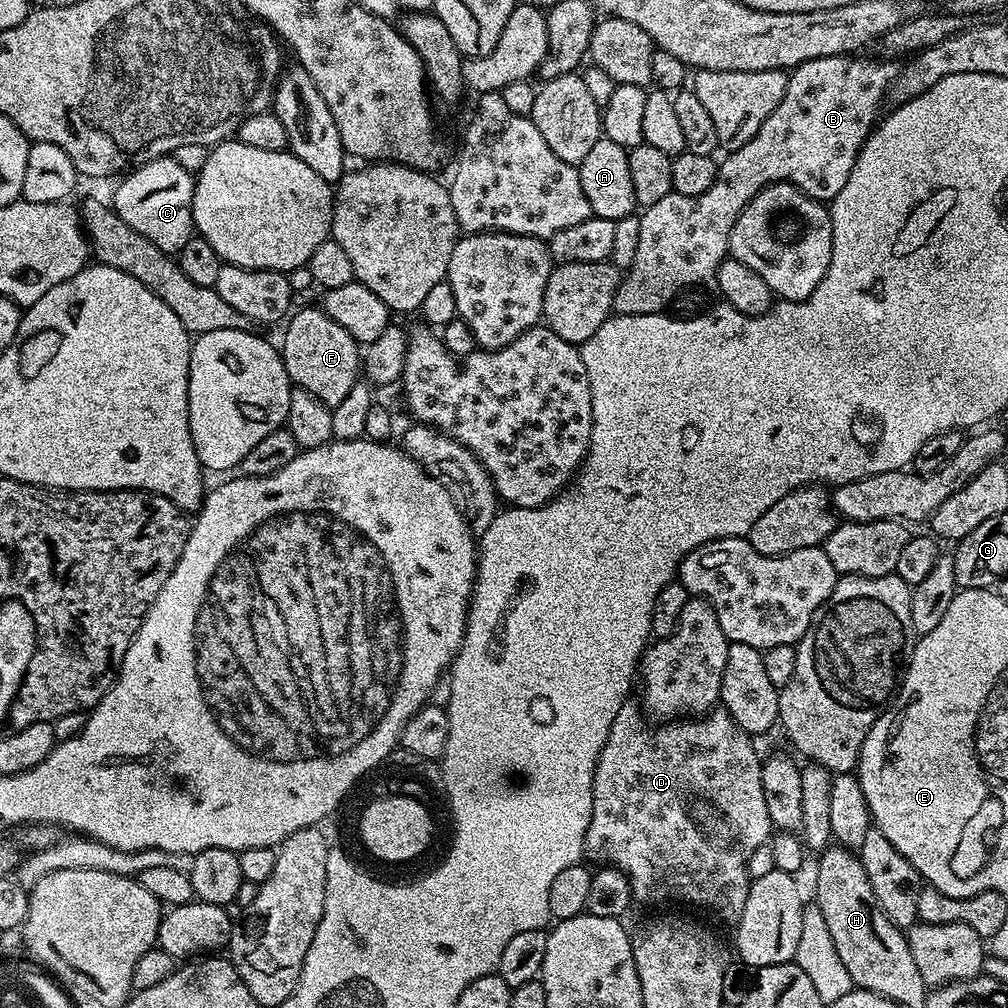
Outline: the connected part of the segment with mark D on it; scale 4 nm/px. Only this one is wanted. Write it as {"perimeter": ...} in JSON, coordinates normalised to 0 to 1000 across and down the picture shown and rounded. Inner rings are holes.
{"perimeter":[[[620,696],[617,704],[609,712],[609,720],[605,720],[605,728],[595,745],[595,751],[589,764],[589,780],[587,781],[587,811],[585,819],[579,828],[579,844],[582,852],[592,853],[595,859],[606,859],[615,862],[623,870],[623,878],[627,881],[627,893],[636,893],[639,897],[684,897],[687,901],[695,901],[698,905],[707,905],[722,919],[729,919],[736,911],[736,903],[740,900],[744,870],[742,852],[752,839],[763,836],[768,822],[764,815],[764,808],[760,808],[760,788],[756,788],[756,750],[750,747],[747,731],[735,724],[719,706],[711,700],[693,712],[672,712],[666,716],[656,717],[655,722],[643,722],[644,715],[634,697]]]}

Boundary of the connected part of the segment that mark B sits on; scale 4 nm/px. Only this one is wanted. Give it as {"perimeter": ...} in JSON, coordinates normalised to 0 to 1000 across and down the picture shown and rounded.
{"perimeter":[[[853,54],[808,58],[785,68],[776,101],[768,105],[764,117],[756,121],[752,133],[748,133],[740,145],[722,151],[719,159],[713,160],[710,182],[704,185],[704,188],[688,194],[667,189],[664,194],[634,211],[633,249],[629,252],[629,260],[618,271],[615,283],[611,285],[608,311],[616,313],[652,313],[662,307],[659,305],[666,300],[667,293],[674,286],[682,282],[694,282],[697,278],[705,279],[712,264],[723,253],[722,233],[724,228],[728,228],[728,220],[732,220],[732,212],[736,212],[739,204],[758,187],[766,183],[787,183],[807,198],[823,200],[829,195],[831,188],[839,185],[839,177],[843,177],[843,169],[847,169],[855,145],[871,122],[873,102],[878,102],[881,88],[891,70],[884,59],[857,58]]]}

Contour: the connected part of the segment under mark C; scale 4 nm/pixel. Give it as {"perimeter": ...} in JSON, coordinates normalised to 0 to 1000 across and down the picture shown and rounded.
{"perimeter":[[[165,154],[132,166],[123,177],[115,187],[115,195],[109,198],[110,205],[115,207],[129,228],[137,228],[141,236],[149,236],[157,248],[178,252],[181,244],[185,244],[192,233],[190,197],[194,181],[191,172],[187,172],[175,157]]]}

